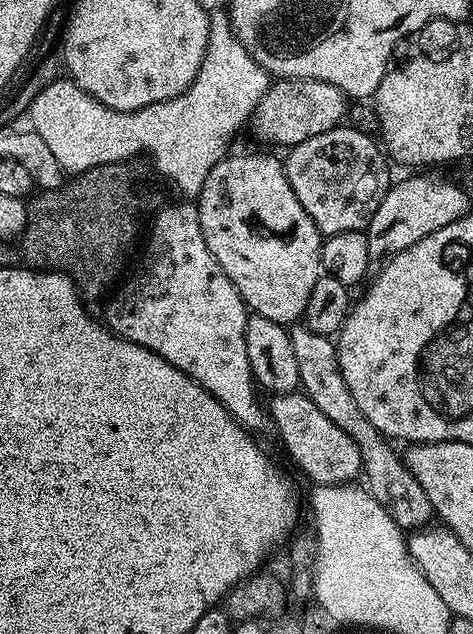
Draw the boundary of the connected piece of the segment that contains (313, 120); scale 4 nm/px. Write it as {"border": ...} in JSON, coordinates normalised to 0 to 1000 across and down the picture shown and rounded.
{"border":[[[594,125],[575,129],[552,159],[541,166],[539,175],[531,180],[529,199],[539,199],[539,207],[556,219],[575,219],[581,226],[592,226],[598,235],[613,235],[628,230],[647,218],[664,216],[689,205],[719,199],[727,192],[725,180],[734,175],[736,158],[721,140],[668,125]]]}

